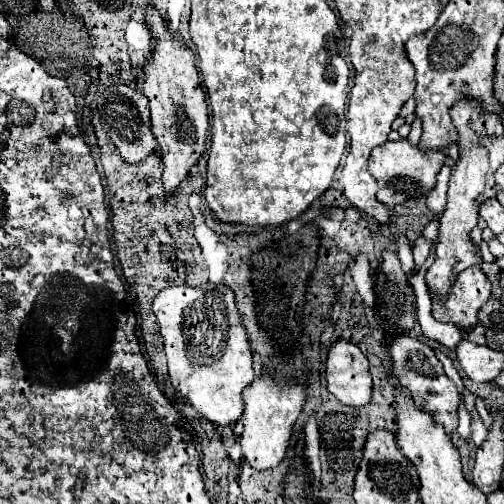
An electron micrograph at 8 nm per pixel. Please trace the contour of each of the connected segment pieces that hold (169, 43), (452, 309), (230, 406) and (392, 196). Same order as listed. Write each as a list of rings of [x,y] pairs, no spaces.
[[[148,7],[148,23],[152,31],[152,39],[156,41],[156,51],[152,59],[144,65],[146,75],[142,83],[142,93],[150,99],[150,117],[152,117],[152,133],[160,145],[164,175],[162,183],[168,195],[176,193],[184,179],[190,177],[192,167],[200,163],[200,157],[210,147],[210,115],[206,105],[206,95],[198,79],[196,59],[192,49],[180,39],[172,37],[172,31],[162,21],[154,7]]]
[[[474,265],[456,277],[450,295],[444,301],[432,297],[432,317],[442,323],[454,323],[460,329],[472,329],[478,325],[476,315],[488,301],[490,291],[492,283],[480,273],[480,265]]]
[[[224,283],[208,289],[186,285],[166,287],[156,295],[152,311],[164,337],[168,375],[174,389],[196,407],[204,419],[222,427],[236,423],[244,409],[242,391],[254,379],[254,371],[252,349],[232,289]]]
[[[400,139],[400,141],[386,141],[384,145],[378,145],[368,159],[368,169],[378,183],[376,197],[386,207],[394,209],[396,205],[402,205],[408,199],[416,199],[420,195],[430,193],[434,189],[436,175],[444,163],[446,163],[446,153],[440,153],[440,151],[424,153],[422,149],[412,145],[408,139]]]

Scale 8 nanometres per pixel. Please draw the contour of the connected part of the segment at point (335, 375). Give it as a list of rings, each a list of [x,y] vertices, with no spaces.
[[[340,339],[328,351],[328,391],[348,407],[364,407],[372,399],[372,377],[368,359],[358,345]]]

